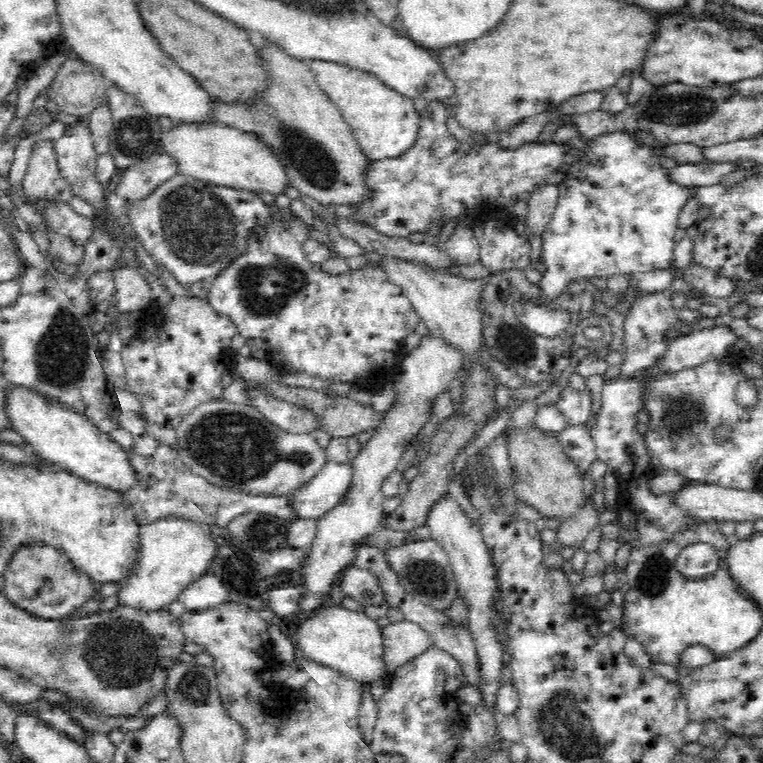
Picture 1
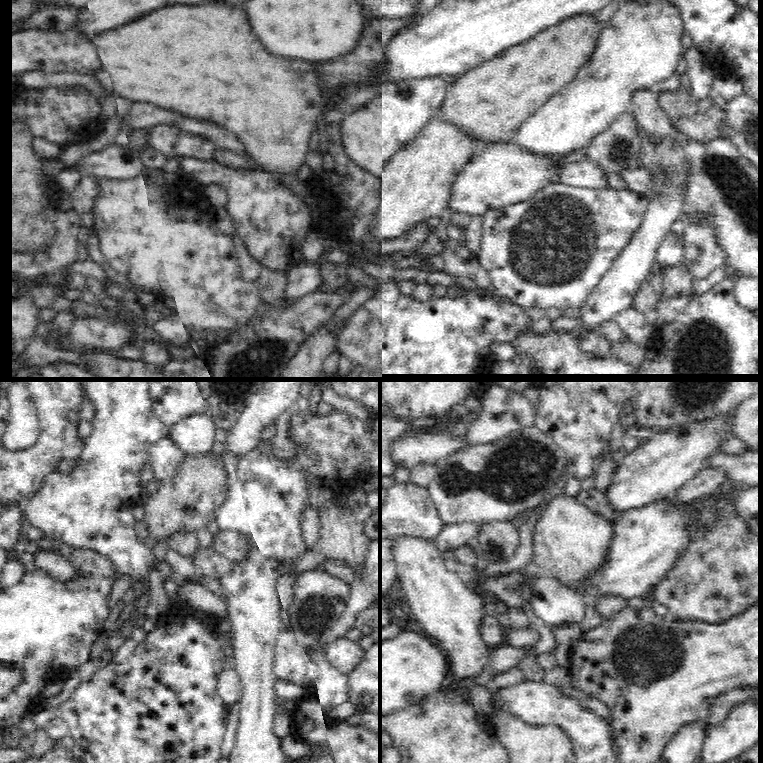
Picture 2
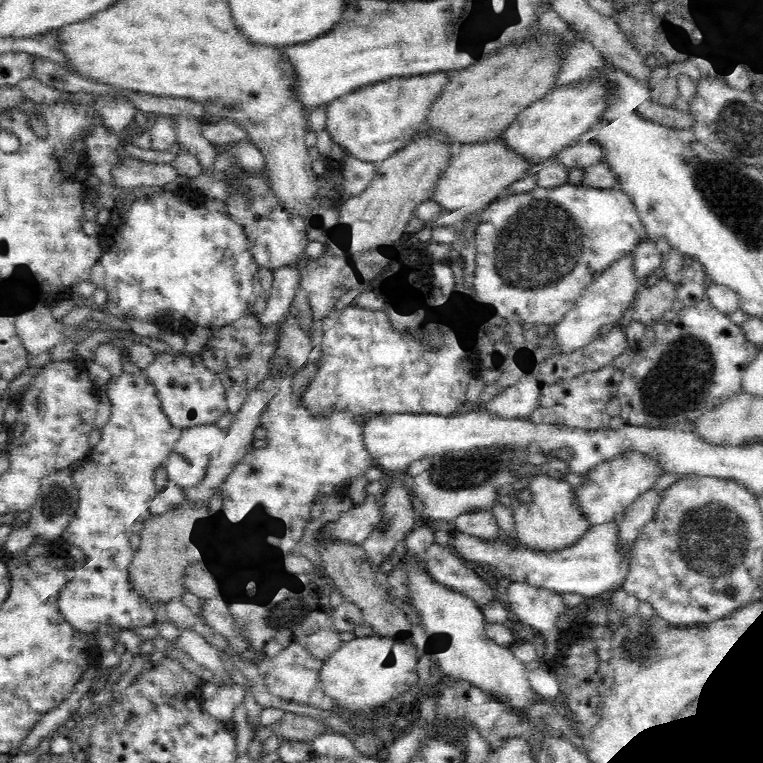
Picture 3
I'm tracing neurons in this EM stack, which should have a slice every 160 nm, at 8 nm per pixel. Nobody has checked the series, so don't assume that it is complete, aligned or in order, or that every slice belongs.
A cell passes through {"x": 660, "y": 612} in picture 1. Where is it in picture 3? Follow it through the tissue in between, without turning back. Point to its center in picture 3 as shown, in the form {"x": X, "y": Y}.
{"x": 23, "y": 659}

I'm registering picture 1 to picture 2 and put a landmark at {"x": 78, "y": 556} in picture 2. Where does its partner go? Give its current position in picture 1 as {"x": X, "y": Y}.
{"x": 669, "y": 559}

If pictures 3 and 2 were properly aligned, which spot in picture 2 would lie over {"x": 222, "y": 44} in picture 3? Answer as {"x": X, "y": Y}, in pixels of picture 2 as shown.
{"x": 228, "y": 60}

